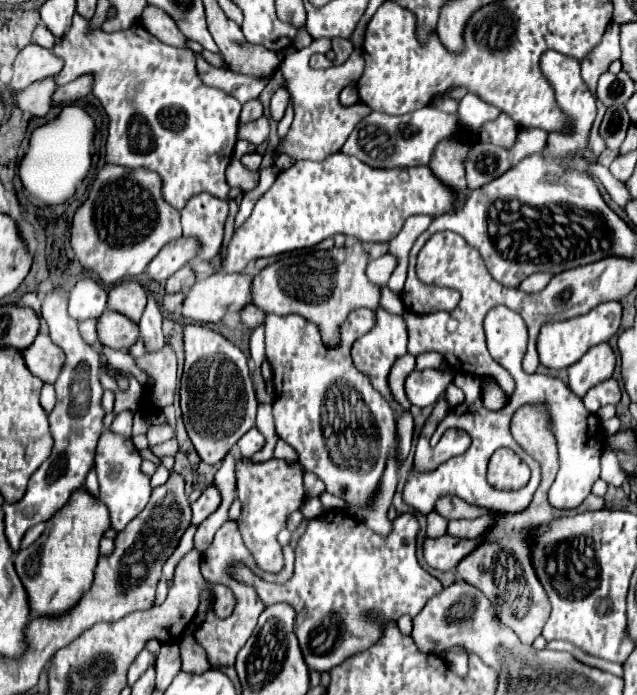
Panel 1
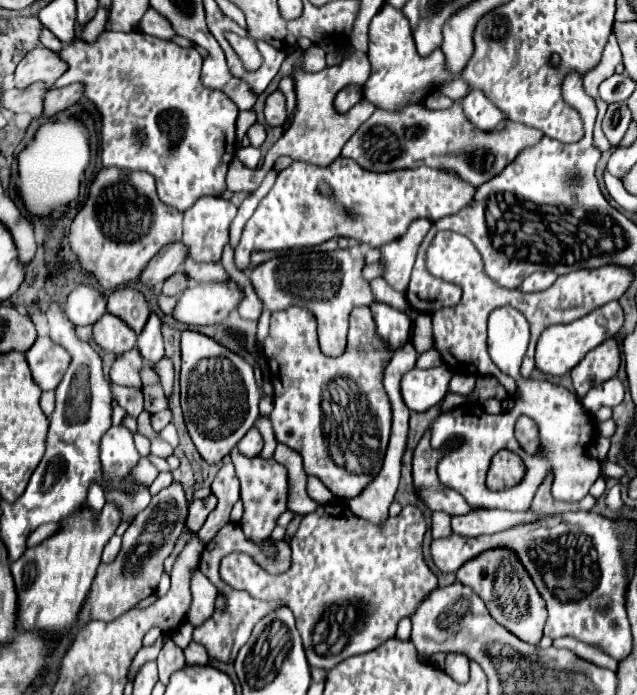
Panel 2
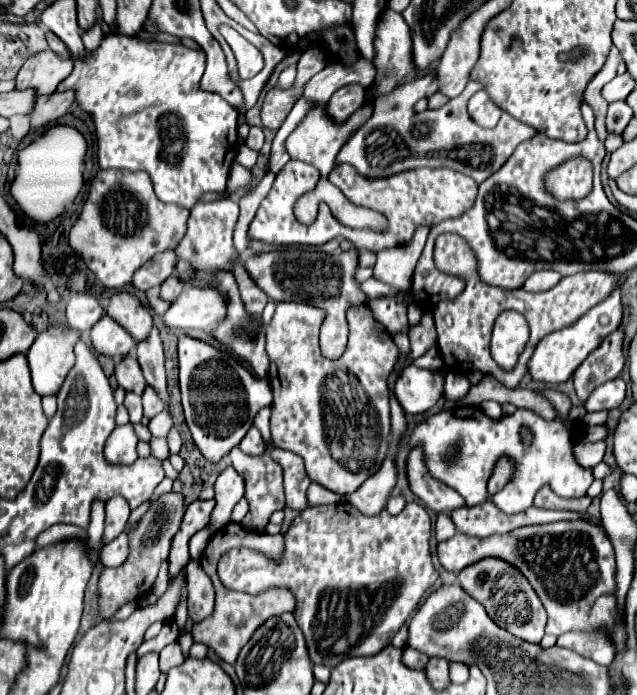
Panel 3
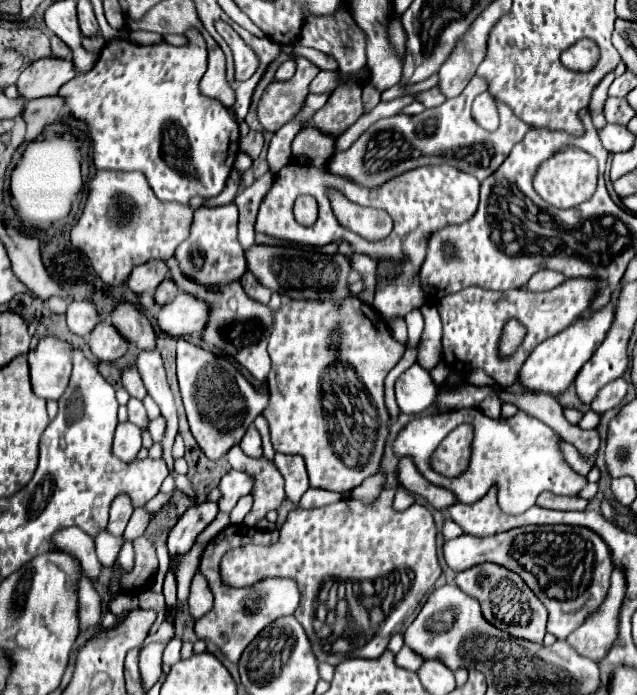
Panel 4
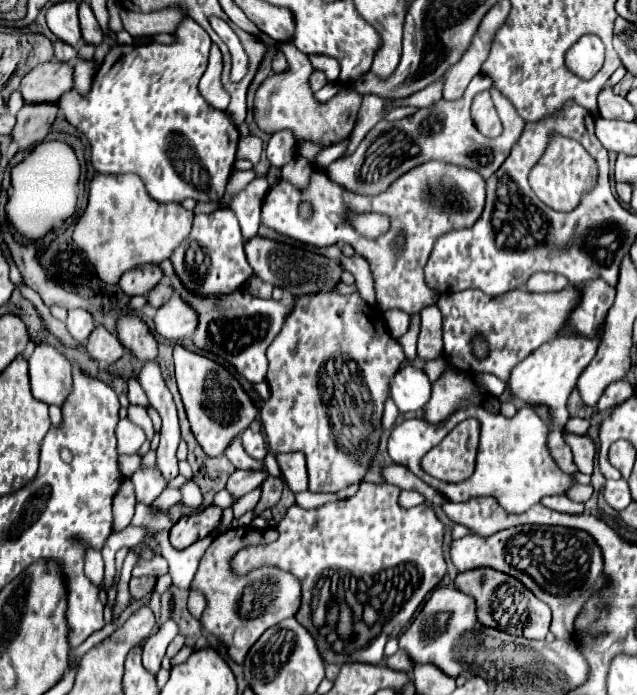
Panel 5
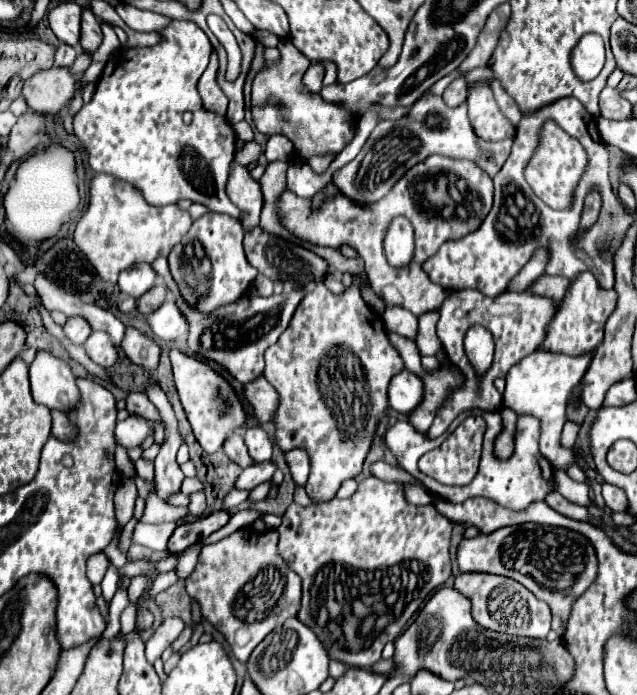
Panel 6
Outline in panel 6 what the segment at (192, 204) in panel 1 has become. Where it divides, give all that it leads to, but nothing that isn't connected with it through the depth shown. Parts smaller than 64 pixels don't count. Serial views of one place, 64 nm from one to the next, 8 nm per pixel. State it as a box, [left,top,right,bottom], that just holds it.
[168,212,258,312]

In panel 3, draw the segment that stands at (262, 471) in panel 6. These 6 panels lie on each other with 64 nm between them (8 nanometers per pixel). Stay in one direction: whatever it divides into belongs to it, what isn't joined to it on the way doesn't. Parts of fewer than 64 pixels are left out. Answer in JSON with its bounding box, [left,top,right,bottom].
[208,466,244,530]

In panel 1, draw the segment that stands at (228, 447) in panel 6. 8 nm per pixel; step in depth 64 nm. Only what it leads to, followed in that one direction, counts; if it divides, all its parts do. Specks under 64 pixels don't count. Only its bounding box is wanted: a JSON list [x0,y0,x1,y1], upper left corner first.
[236,458,304,574]

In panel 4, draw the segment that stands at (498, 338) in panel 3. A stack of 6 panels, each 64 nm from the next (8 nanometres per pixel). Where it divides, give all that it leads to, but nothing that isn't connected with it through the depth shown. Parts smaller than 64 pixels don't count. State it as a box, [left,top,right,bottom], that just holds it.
[498,320,524,358]

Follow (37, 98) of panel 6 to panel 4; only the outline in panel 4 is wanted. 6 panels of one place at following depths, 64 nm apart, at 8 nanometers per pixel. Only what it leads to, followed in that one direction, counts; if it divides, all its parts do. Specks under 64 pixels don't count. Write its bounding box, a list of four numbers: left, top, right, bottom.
[16,58,76,100]

